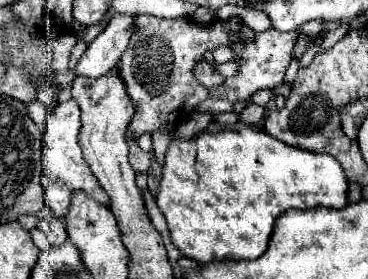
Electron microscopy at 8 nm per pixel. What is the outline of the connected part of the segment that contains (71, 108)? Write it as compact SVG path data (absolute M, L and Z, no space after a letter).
M67 100L55 106L55 110L49 114L47 126L43 130L43 176L41 184L45 188L47 196L47 206L53 210L53 216L63 218L69 210L73 192L85 192L87 196L95 198L99 204L109 208L109 198L101 190L97 178L93 176L91 168L81 156L81 146L79 146L79 130L81 130L81 118L79 118L79 104L75 100Z

